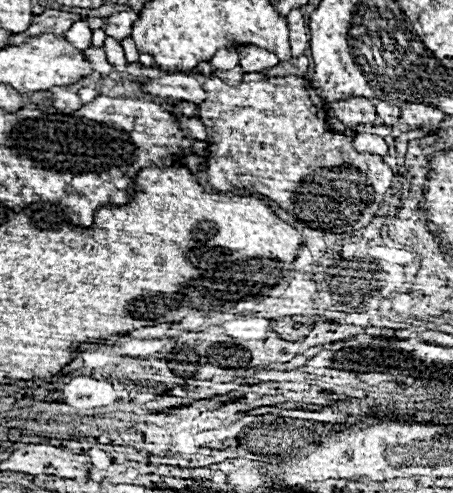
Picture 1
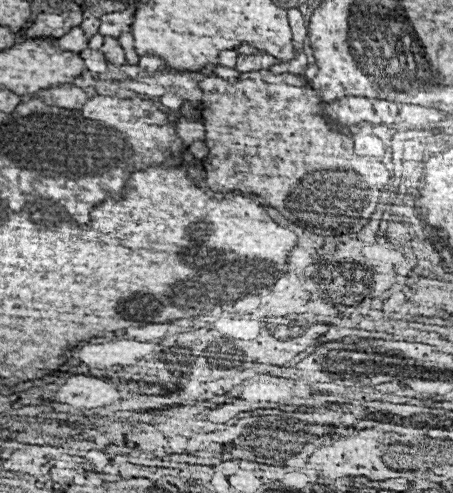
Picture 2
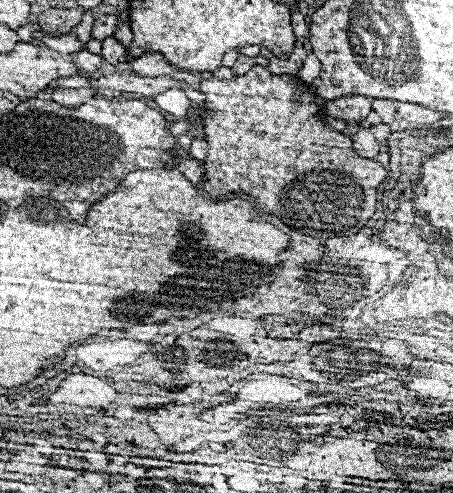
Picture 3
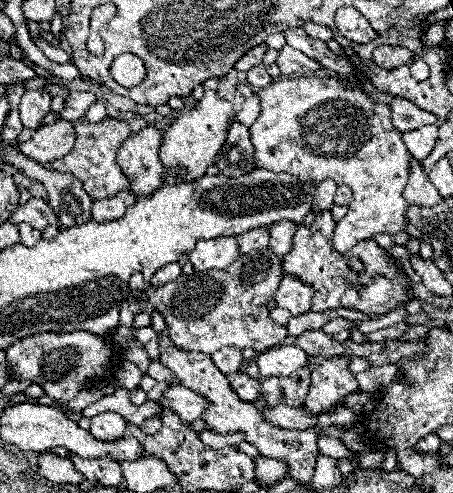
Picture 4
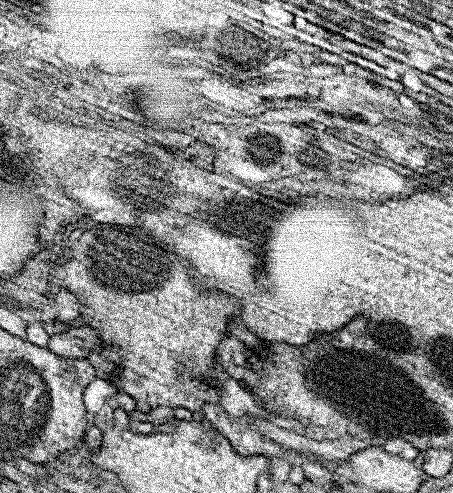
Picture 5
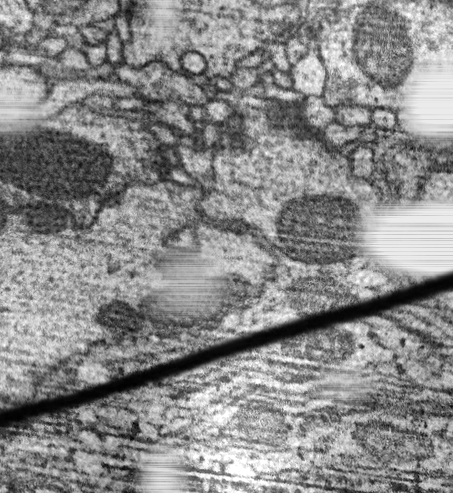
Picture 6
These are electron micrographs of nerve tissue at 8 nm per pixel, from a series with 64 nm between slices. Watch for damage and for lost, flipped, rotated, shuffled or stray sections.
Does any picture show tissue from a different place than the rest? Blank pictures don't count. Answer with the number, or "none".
4

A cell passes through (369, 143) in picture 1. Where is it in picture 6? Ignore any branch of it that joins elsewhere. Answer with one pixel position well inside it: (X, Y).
(364, 158)

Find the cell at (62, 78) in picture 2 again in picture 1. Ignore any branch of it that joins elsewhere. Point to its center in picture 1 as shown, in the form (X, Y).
(49, 60)

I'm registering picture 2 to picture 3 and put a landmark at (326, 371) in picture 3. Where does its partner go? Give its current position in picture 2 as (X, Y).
(326, 371)

